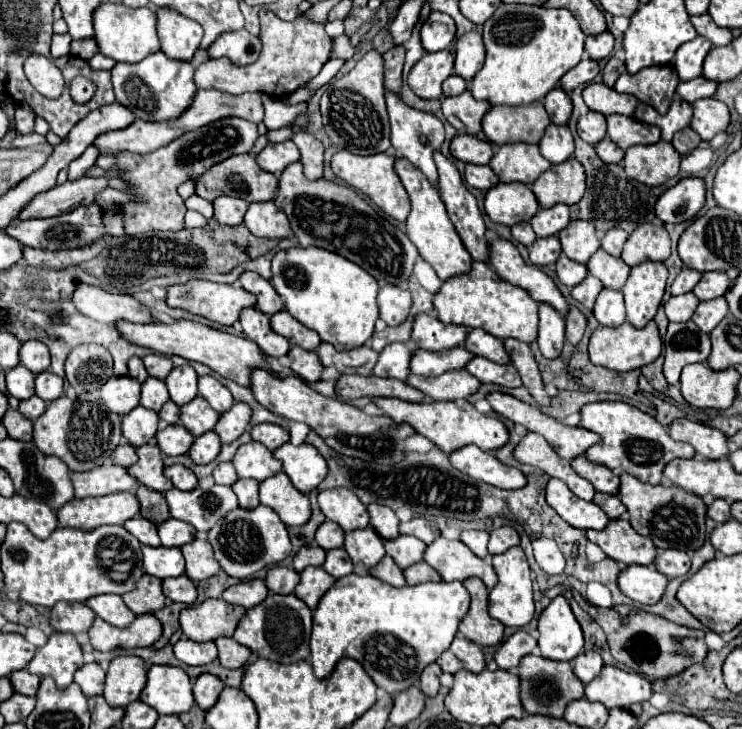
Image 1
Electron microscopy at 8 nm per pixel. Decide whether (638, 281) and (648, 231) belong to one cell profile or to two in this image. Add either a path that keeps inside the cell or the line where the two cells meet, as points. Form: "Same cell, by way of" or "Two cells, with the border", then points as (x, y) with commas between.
Two cells, with the border (630, 267), (635, 267), (639, 264), (642, 264), (643, 262), (648, 261), (664, 263)

